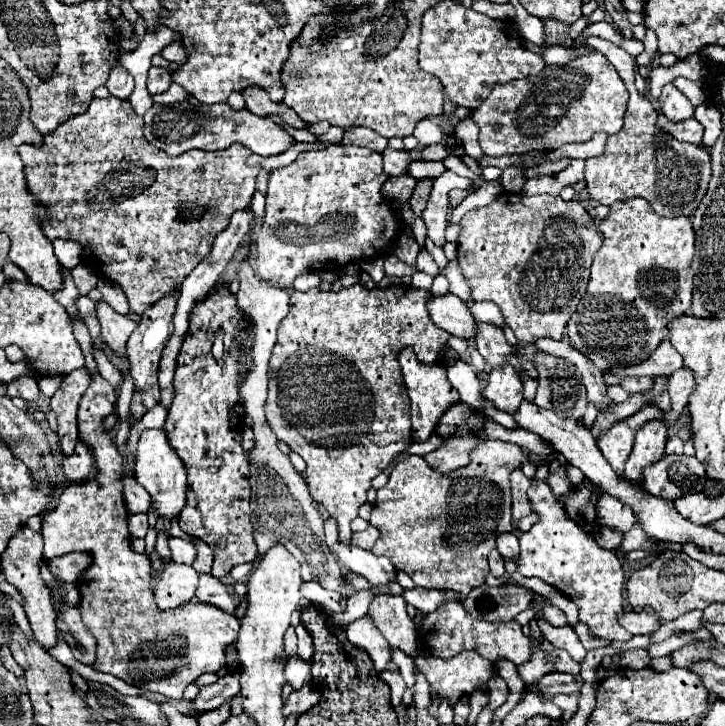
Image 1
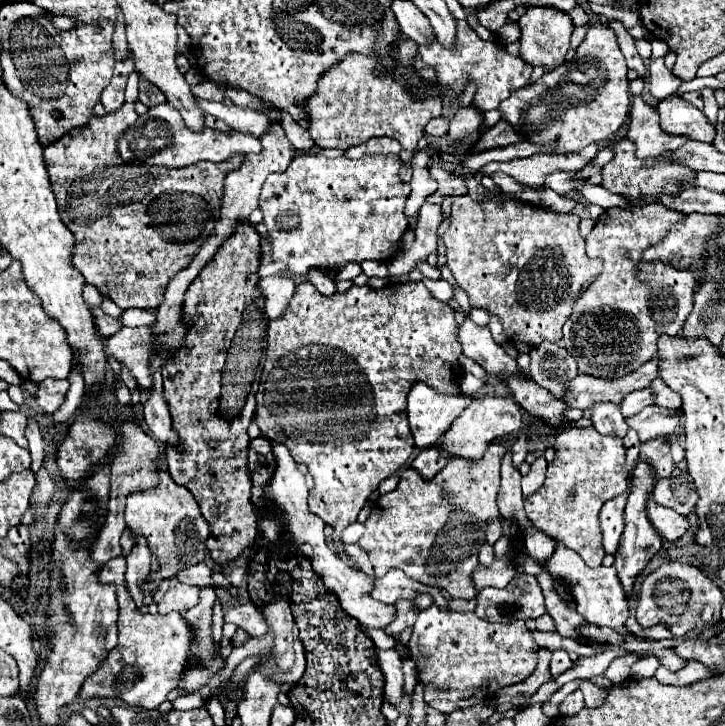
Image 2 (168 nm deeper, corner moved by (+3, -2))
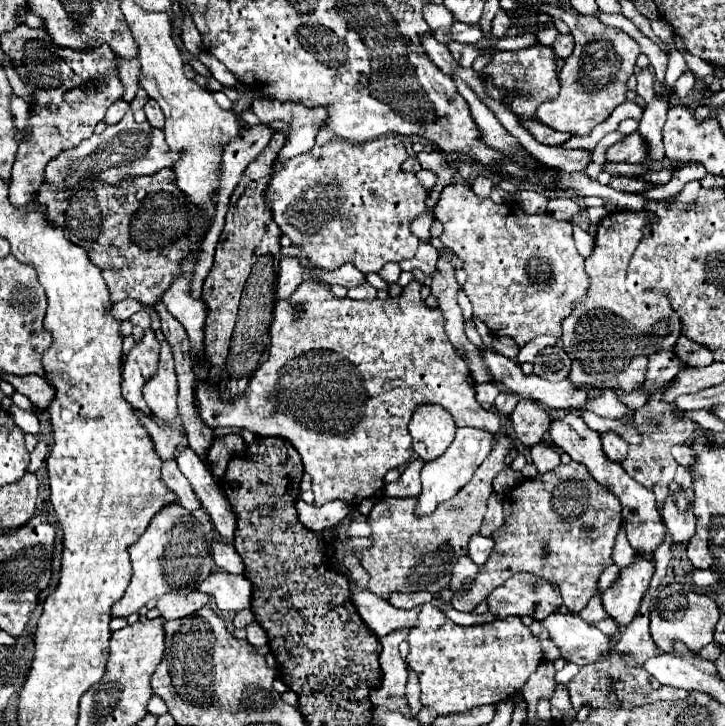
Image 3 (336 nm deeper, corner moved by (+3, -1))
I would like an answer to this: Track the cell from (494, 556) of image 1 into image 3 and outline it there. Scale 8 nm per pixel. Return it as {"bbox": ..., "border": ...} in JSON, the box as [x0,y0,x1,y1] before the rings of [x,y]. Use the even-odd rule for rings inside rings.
{"bbox":[469,534,493,564],"border":[[[475,534],[469,542],[469,558],[475,562],[475,564],[485,564],[489,554],[493,552],[493,538],[485,538],[481,534]]]}

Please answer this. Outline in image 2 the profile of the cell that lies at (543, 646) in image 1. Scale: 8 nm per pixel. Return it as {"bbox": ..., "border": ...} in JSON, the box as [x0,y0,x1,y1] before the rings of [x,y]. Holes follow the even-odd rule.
{"bbox":[579,679,605,707],"border":[[[583,679],[581,687],[579,687],[585,695],[585,707],[601,707],[601,703],[605,703],[605,689],[599,689],[597,685],[593,685],[591,681]]]}

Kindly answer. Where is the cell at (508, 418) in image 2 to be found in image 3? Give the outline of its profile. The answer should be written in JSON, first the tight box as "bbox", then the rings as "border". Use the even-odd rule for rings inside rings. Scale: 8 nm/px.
{"bbox":[417,428,495,514],"border":[[[457,428],[455,440],[449,444],[449,448],[437,456],[435,460],[427,462],[425,468],[421,470],[421,484],[423,484],[423,492],[419,494],[419,506],[417,506],[417,514],[431,514],[437,504],[449,500],[461,486],[465,486],[473,472],[481,466],[481,462],[489,456],[491,448],[495,442],[495,434],[487,432],[487,430],[479,430],[479,428]]]}

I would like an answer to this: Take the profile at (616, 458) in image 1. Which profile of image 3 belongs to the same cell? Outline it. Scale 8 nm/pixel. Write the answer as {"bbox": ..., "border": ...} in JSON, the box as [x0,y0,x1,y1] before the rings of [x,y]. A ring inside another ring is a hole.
{"bbox":[451,462,621,614],"border":[[[569,462],[569,464],[559,464],[549,474],[537,476],[533,480],[523,480],[521,484],[517,484],[505,496],[503,508],[505,508],[505,524],[497,532],[493,532],[495,540],[493,556],[489,556],[489,560],[481,568],[475,582],[467,588],[467,592],[463,596],[453,596],[451,604],[455,606],[455,610],[471,612],[489,594],[489,590],[501,586],[517,572],[531,572],[555,584],[561,592],[563,604],[573,614],[577,614],[585,606],[585,602],[595,594],[601,572],[613,562],[611,560],[613,538],[617,534],[617,526],[621,526],[619,498],[603,484],[597,484],[597,480],[591,478],[585,464]]]}

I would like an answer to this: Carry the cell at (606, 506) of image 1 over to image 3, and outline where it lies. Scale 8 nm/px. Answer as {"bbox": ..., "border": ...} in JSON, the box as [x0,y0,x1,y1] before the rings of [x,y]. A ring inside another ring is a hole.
{"bbox":[613,526,633,566],"border":[[[621,526],[617,540],[615,540],[615,546],[613,546],[613,562],[617,566],[627,566],[631,560],[633,560],[633,548],[629,546],[627,536],[625,536],[625,528]]]}

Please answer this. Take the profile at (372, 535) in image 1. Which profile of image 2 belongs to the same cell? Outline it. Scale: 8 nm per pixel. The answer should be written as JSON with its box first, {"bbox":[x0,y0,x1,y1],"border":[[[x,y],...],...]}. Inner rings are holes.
{"bbox":[343,543,373,575],"border":[[[357,543],[345,545],[343,549],[345,549],[345,555],[351,557],[351,559],[355,561],[355,565],[357,565],[365,575],[373,575],[373,567],[371,567],[371,563],[369,563],[369,557],[367,557],[367,553],[365,553]]]}

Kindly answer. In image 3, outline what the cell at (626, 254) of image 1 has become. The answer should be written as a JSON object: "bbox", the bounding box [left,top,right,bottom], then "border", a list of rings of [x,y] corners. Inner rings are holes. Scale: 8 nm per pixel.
{"bbox":[561,210,681,390],"border":[[[617,210],[609,212],[595,232],[595,248],[591,256],[585,260],[587,274],[591,278],[591,288],[585,300],[575,302],[571,314],[563,320],[563,336],[561,342],[565,346],[567,356],[571,358],[571,380],[575,384],[591,384],[599,388],[623,388],[623,390],[635,390],[635,386],[641,386],[645,380],[645,370],[649,362],[649,354],[667,348],[673,350],[677,338],[681,336],[681,318],[669,304],[667,294],[659,290],[645,290],[639,296],[631,296],[625,288],[625,272],[629,266],[629,260],[637,248],[637,244],[643,238],[643,230],[649,224],[655,224],[657,216],[649,212],[629,212],[629,210]]]}

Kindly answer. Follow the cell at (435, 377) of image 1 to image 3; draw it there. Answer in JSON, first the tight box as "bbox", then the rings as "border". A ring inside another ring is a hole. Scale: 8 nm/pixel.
{"bbox":[409,404,457,462],"border":[[[421,404],[411,416],[409,432],[413,436],[413,450],[423,458],[425,462],[441,456],[449,442],[453,442],[457,426],[453,422],[453,416],[437,406],[437,404]]]}

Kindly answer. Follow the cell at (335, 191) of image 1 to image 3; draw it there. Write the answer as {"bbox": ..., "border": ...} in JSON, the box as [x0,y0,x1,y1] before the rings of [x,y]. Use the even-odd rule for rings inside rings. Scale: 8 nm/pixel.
{"bbox":[265,136,427,272],"border":[[[379,136],[363,144],[333,138],[327,144],[313,146],[309,152],[289,160],[277,174],[273,174],[265,190],[265,202],[281,232],[287,234],[303,258],[315,266],[333,270],[351,262],[361,272],[379,272],[387,262],[411,258],[419,242],[409,232],[409,222],[425,210],[427,192],[415,174],[405,174],[401,170],[401,164],[407,158],[409,154],[405,146],[395,136]]]}

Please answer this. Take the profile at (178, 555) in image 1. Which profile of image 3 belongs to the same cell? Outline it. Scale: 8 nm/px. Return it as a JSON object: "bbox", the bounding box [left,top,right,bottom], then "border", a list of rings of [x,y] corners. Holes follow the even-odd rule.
{"bbox":[197,572,251,612],"border":[[[211,572],[197,588],[213,596],[221,612],[239,612],[243,608],[251,608],[251,586],[245,576]]]}

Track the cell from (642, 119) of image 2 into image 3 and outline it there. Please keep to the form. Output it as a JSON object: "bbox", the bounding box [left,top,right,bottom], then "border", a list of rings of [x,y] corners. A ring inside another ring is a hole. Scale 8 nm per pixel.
{"bbox":[607,130,649,164],"border":[[[637,130],[607,150],[609,162],[639,162],[641,164],[645,162],[647,156],[649,156],[649,144]]]}

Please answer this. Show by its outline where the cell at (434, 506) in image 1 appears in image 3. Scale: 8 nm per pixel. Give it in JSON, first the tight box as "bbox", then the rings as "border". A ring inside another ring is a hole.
{"bbox":[361,434,511,598],"border":[[[505,434],[497,436],[491,454],[477,468],[473,478],[447,502],[441,502],[437,510],[429,516],[419,516],[415,512],[419,498],[389,498],[383,496],[375,502],[373,510],[367,516],[367,524],[371,528],[369,540],[373,542],[361,556],[363,568],[371,574],[369,588],[375,590],[377,596],[385,598],[391,592],[407,590],[429,590],[441,592],[451,582],[451,572],[455,562],[461,556],[469,554],[469,540],[479,532],[483,522],[487,500],[493,494],[493,478],[505,468],[503,458],[511,448],[511,440]]]}

